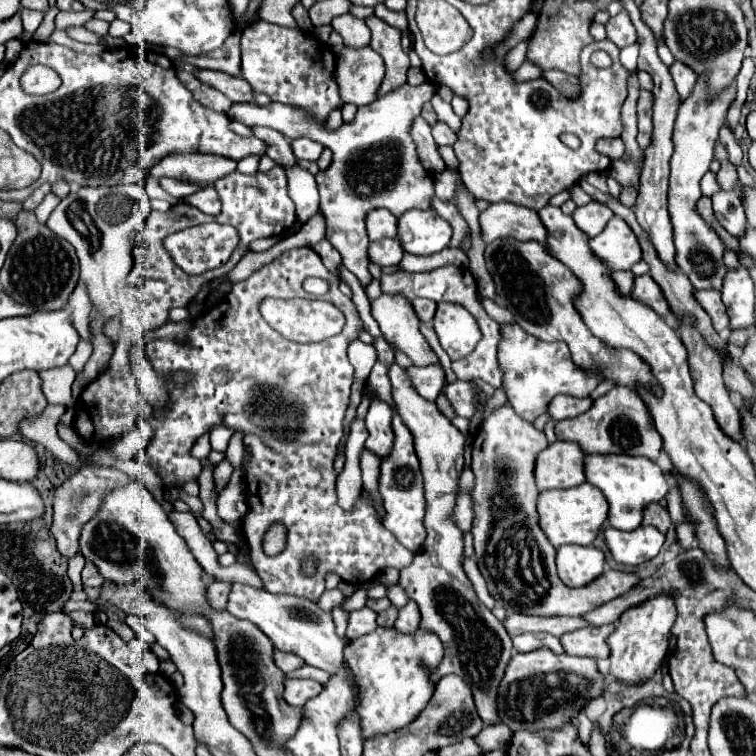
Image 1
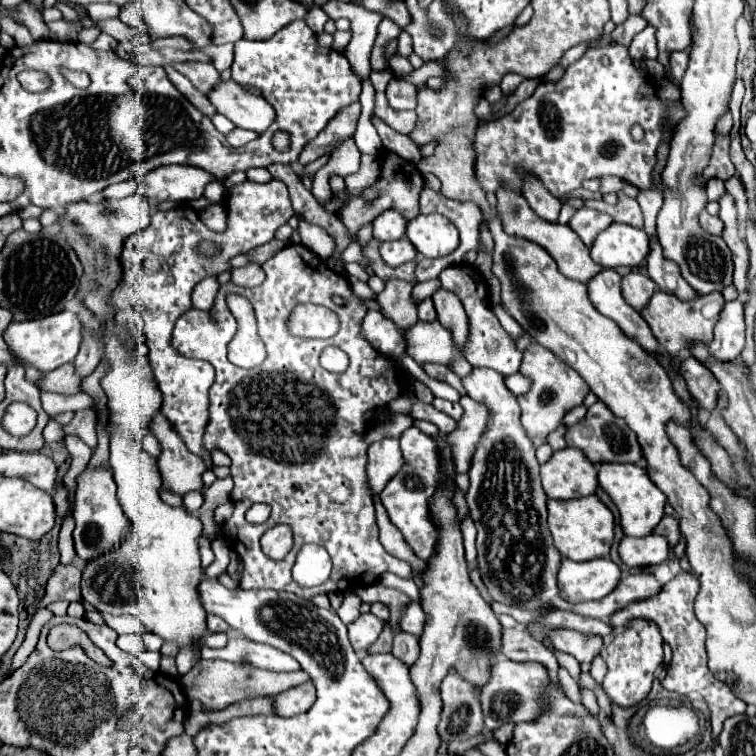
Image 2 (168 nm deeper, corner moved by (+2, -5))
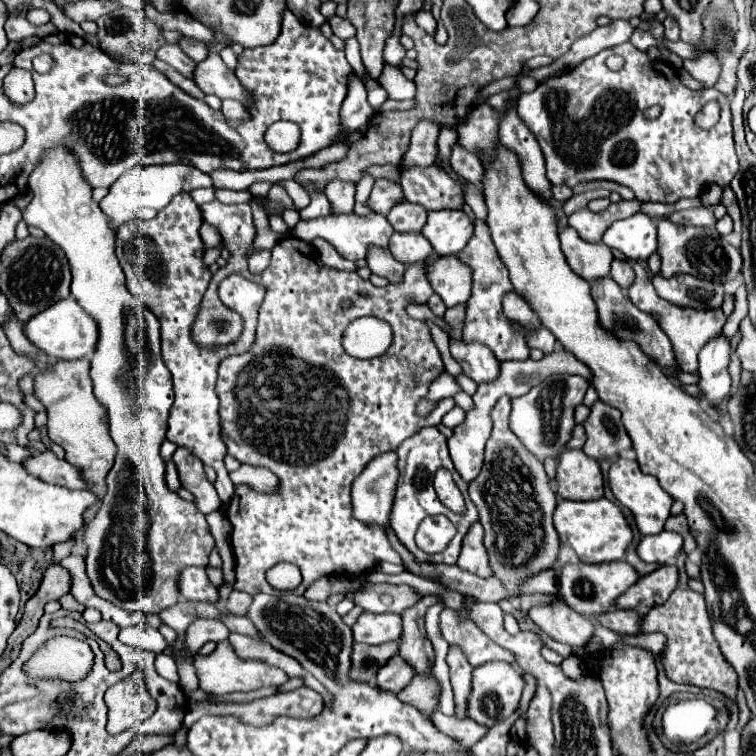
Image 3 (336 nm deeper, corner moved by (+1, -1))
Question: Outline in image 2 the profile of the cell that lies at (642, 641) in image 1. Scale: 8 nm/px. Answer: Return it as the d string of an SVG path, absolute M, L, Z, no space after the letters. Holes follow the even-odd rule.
M634 620L624 632L616 634L608 646L608 674L602 682L606 696L620 708L632 708L642 702L654 682L656 668L662 666L662 636L660 630L646 620Z

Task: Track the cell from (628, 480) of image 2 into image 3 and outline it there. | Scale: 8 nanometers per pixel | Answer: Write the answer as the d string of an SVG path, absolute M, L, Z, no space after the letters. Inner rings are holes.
M619 458L609 468L609 486L615 498L633 512L641 534L659 534L663 530L663 524L669 518L669 508L673 504L673 498L659 486L659 480L655 480L655 476L643 474L635 460Z

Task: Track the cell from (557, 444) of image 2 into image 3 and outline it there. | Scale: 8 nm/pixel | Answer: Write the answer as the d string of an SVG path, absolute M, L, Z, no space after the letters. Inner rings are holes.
M575 426L573 432L571 432L571 440L567 442L567 448L581 448L585 444L585 432L583 432L583 426Z

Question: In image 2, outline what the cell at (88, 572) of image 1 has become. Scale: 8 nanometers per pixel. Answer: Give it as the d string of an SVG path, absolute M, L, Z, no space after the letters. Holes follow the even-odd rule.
M58 564L58 568L54 568L54 574L50 576L50 580L46 584L46 594L44 594L44 600L38 604L38 608L44 608L56 600L68 600L68 602L82 600L80 576L82 576L82 572L78 566Z

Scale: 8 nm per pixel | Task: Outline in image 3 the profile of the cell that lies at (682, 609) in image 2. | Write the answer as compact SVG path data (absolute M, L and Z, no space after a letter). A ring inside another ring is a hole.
M675 588L669 600L657 608L651 608L641 620L641 634L663 632L667 636L667 650L663 658L665 674L671 682L693 684L699 688L709 688L725 694L729 700L737 702L737 676L731 666L723 660L719 646L715 644L711 632L711 618L705 608L705 600L699 592L691 588Z

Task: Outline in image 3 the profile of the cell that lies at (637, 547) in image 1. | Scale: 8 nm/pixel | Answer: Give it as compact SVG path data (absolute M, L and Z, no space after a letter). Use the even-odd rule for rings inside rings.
M659 532L653 536L643 536L637 544L637 554L643 562L655 562L665 564L671 556L675 556L681 550L681 536L677 532Z

